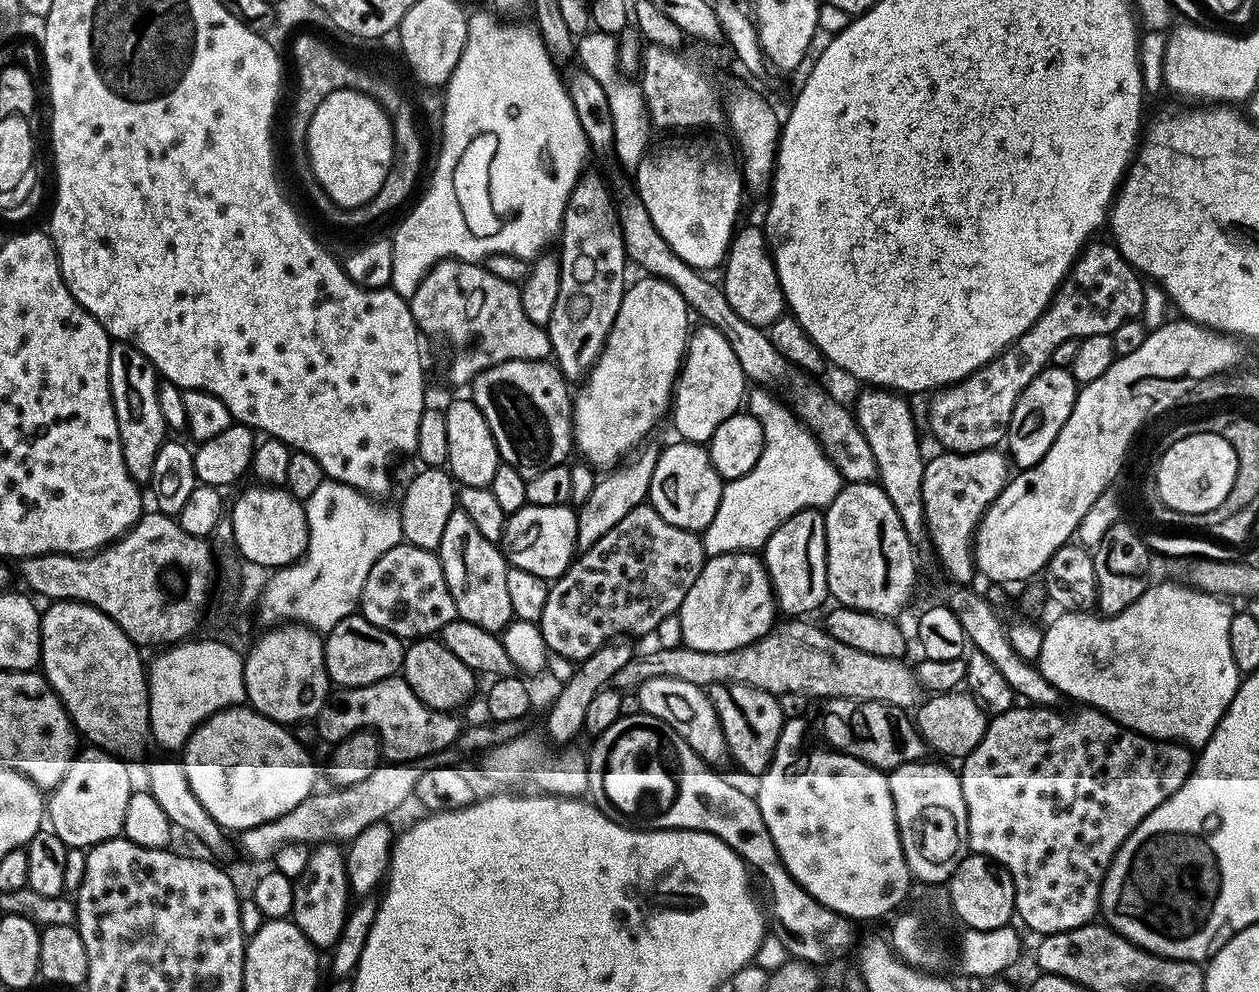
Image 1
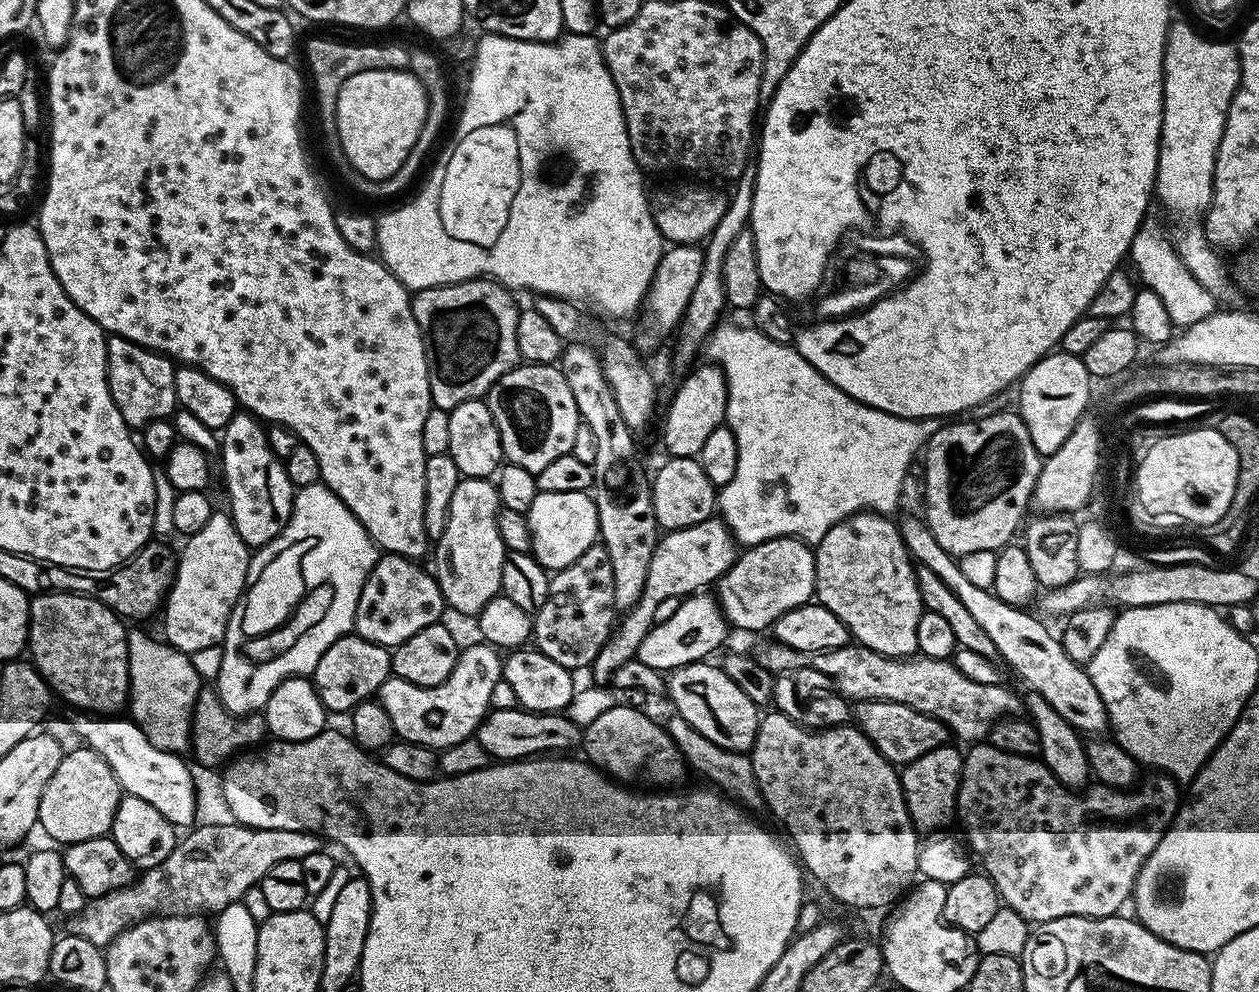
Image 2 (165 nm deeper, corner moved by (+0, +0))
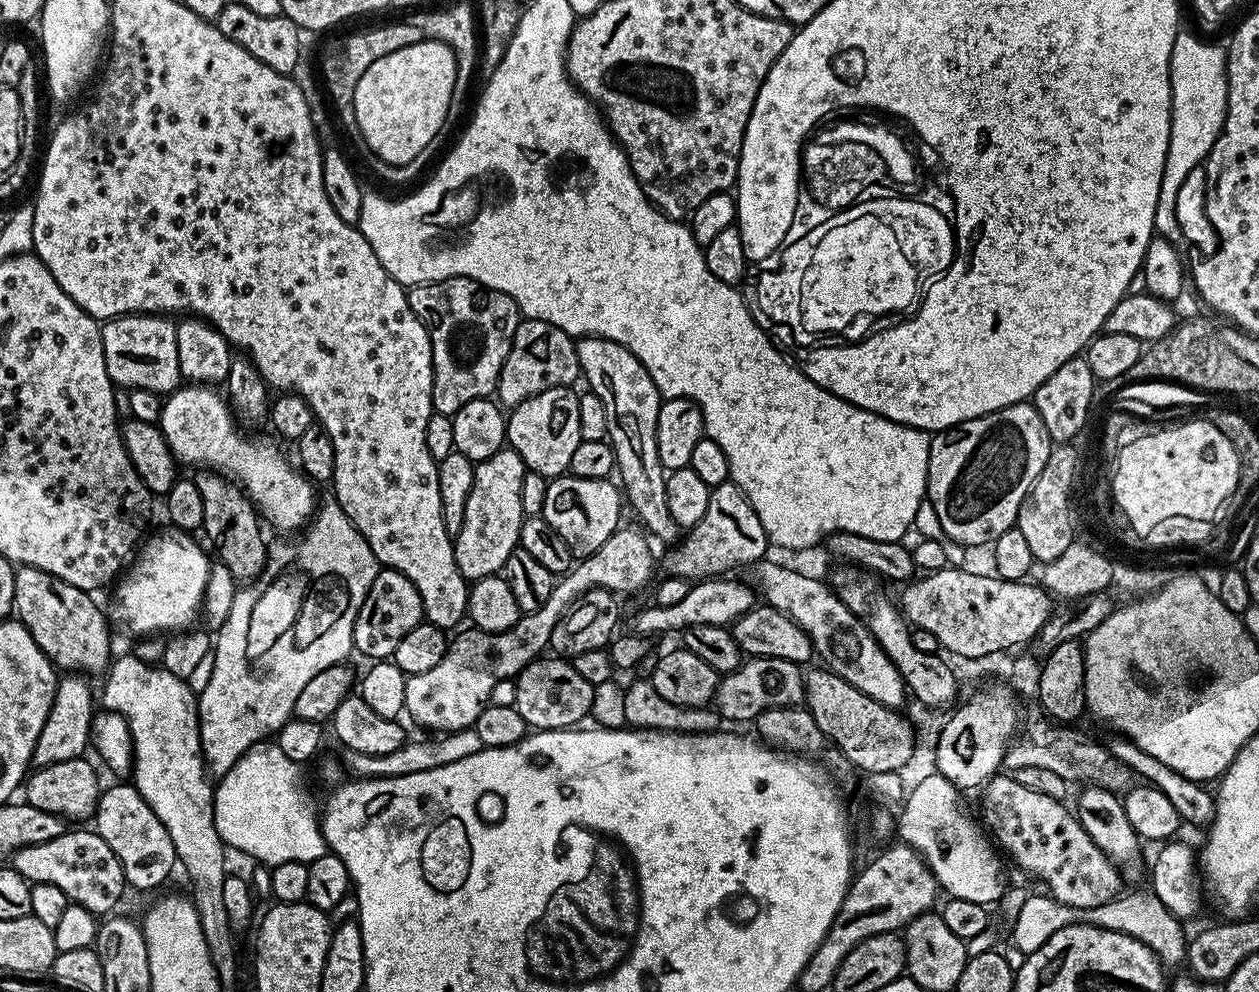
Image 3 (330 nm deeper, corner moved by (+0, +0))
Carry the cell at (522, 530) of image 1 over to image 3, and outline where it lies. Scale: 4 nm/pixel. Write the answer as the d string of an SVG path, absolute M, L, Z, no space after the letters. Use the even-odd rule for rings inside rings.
M571 474L557 476L549 483L542 515L546 522L550 522L550 526L554 526L554 530L558 530L558 534L562 534L573 557L593 556L621 527L622 492L612 483L611 479L591 480Z

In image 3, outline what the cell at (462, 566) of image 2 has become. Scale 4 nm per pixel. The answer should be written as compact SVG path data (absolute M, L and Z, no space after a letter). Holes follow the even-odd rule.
M510 446L498 449L493 456L476 464L474 486L470 490L470 498L466 498L466 518L462 518L462 530L458 530L452 545L458 570L465 580L475 582L497 575L506 558L510 558L512 551L518 547L522 522L526 518L522 510L525 471L522 458Z

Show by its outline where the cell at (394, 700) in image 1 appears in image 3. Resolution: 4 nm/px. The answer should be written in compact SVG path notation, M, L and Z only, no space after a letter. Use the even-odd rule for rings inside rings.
M639 527L636 528L617 528L593 556L583 557L553 583L550 598L544 605L533 612L523 613L510 630L471 630L462 633L457 640L455 637L434 670L408 677L404 703L406 716L424 728L433 728L436 734L461 732L463 728L473 727L484 708L489 706L490 690L494 690L494 685L500 680L515 678L531 660L543 653L540 652L543 648L549 647L550 634L554 626L558 626L558 618L562 618L562 614L580 597L592 588L605 588L607 592L621 594L646 587L652 576L652 548L648 545L649 537Z

